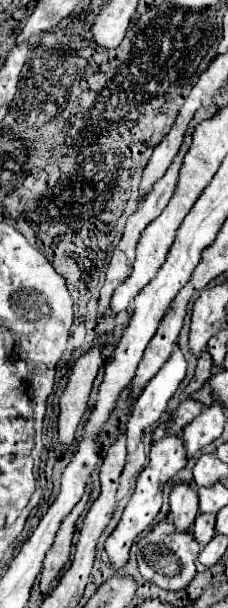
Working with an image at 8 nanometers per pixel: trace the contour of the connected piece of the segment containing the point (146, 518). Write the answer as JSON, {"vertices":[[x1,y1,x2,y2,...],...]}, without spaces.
{"vertices":[[166,435,164,439,152,443,150,463,148,463,146,469,140,473,136,491,134,491,134,495,130,497,130,501,128,501,124,513,122,513,122,519,120,519,118,527,112,531,112,535,110,535,110,537,106,539,106,543,104,543,112,567,120,569,120,567,126,565,132,543,138,539,138,535,140,535,146,527,150,527,150,523,154,521,154,517,158,515,158,511,160,511,160,507,162,507,162,489,164,489,164,485,186,465,186,461,188,461,188,457,186,457,186,447,182,445,182,439,180,439,178,435]]}

